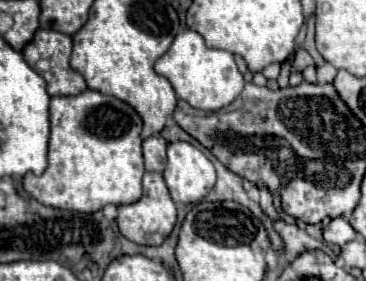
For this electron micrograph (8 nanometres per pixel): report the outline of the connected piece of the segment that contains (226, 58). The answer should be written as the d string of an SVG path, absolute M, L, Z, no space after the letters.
M189 29L175 37L169 51L155 63L155 71L171 81L179 99L203 111L217 111L229 105L239 97L245 85L245 79L235 65L233 53L221 49L209 49L203 37L197 31Z

